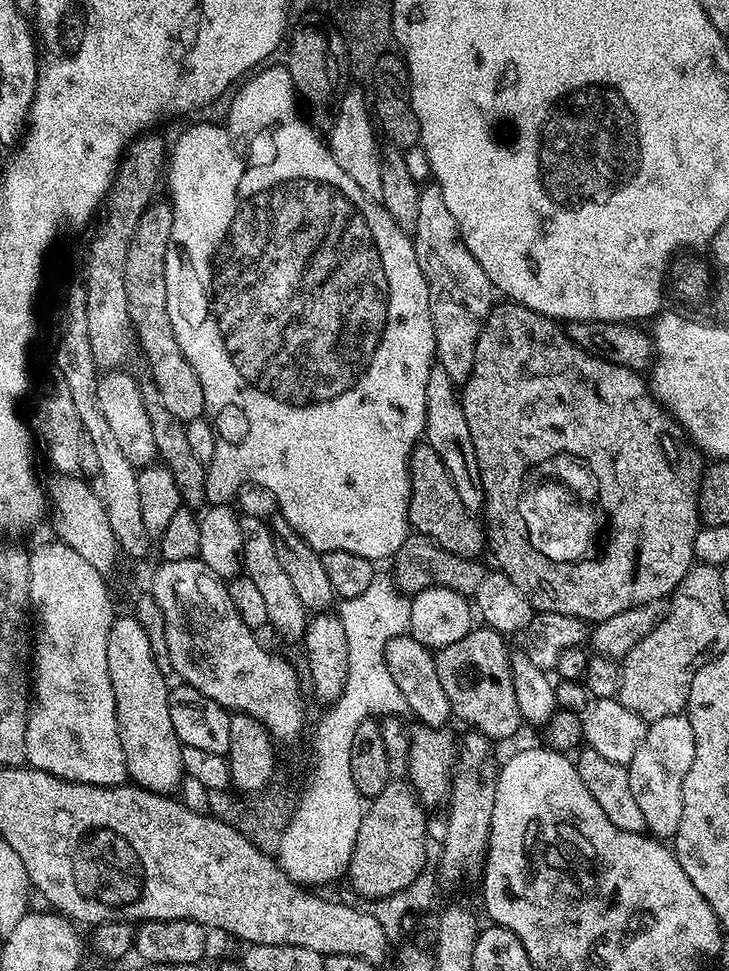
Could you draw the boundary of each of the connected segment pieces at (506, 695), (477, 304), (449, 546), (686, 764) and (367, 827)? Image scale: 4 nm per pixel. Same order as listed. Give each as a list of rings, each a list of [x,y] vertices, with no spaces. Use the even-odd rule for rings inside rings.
[[[487,626],[473,627],[466,638],[458,638],[458,642],[450,642],[450,646],[439,649],[435,653],[438,682],[442,682],[442,690],[450,698],[452,711],[461,716],[475,731],[488,737],[492,742],[508,740],[522,725],[518,699],[515,698],[514,682],[511,678],[511,662],[509,660],[509,645],[504,645],[505,637],[495,628]]]
[[[420,188],[418,222],[411,237],[414,250],[418,254],[418,262],[422,266],[422,274],[428,283],[436,335],[436,359],[453,384],[463,385],[474,366],[478,334],[484,329],[488,313],[494,307],[492,283],[486,270],[482,270],[474,254],[464,245],[458,222],[454,222],[454,214],[450,214],[440,188]]]
[[[421,442],[408,460],[410,474],[410,506],[408,507],[408,523],[417,533],[432,539],[438,546],[450,554],[479,557],[480,551],[486,548],[486,532],[481,521],[458,498],[458,490],[454,490],[454,482],[438,454],[427,444]]]
[[[687,715],[658,718],[647,725],[646,731],[640,737],[640,745],[634,758],[626,765],[630,790],[638,802],[638,810],[642,810],[647,831],[661,841],[671,841],[678,830],[678,822],[682,818],[682,786],[690,770],[690,762],[694,762],[695,745],[694,726],[690,726]]]
[[[400,778],[389,779],[386,790],[371,797],[370,803],[364,809],[362,826],[358,826],[358,838],[354,842],[354,850],[346,873],[346,880],[352,883],[352,888],[358,895],[369,896],[369,901],[375,902],[384,896],[406,890],[422,874],[424,864],[427,862],[426,842],[430,837],[427,814],[429,813],[421,804],[420,797],[413,791],[412,785]]]

